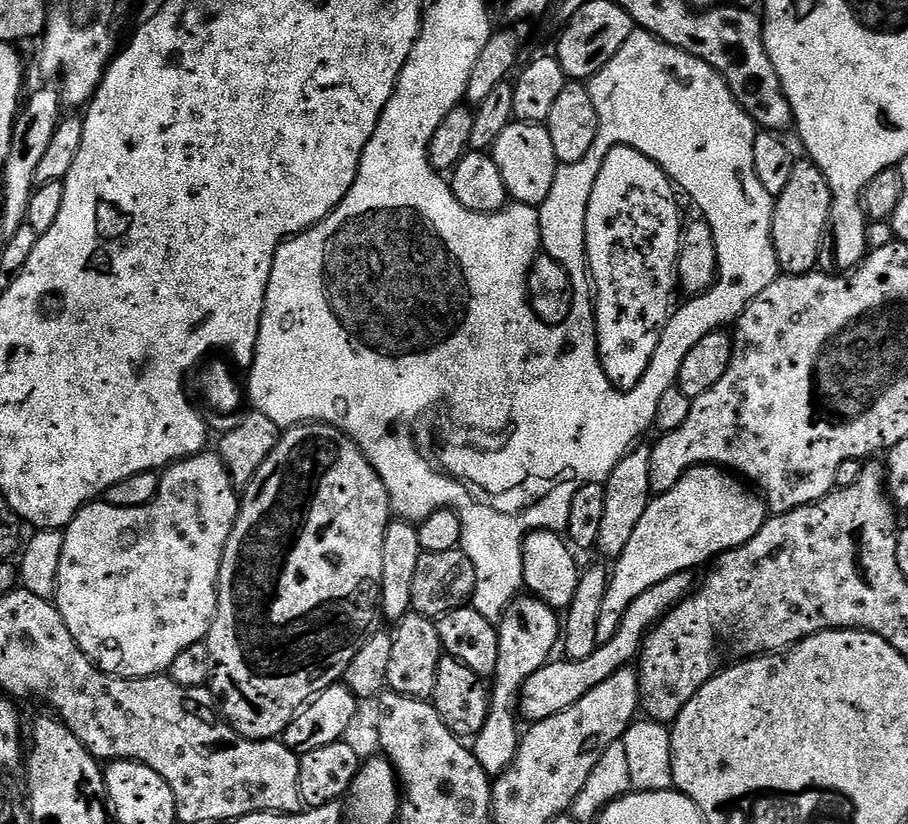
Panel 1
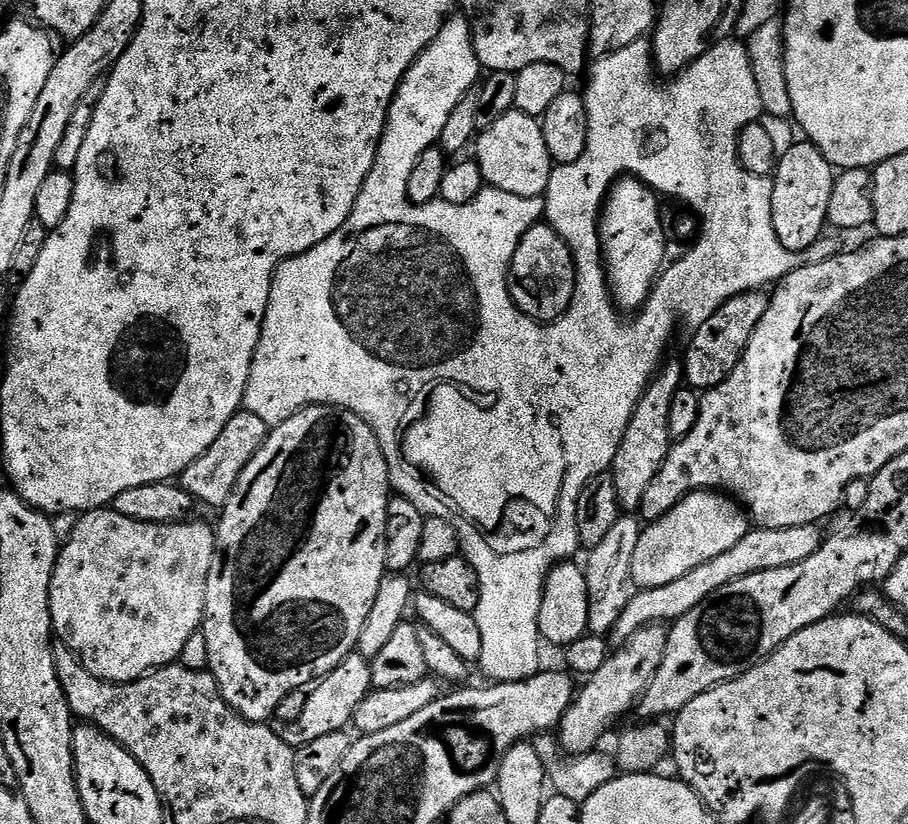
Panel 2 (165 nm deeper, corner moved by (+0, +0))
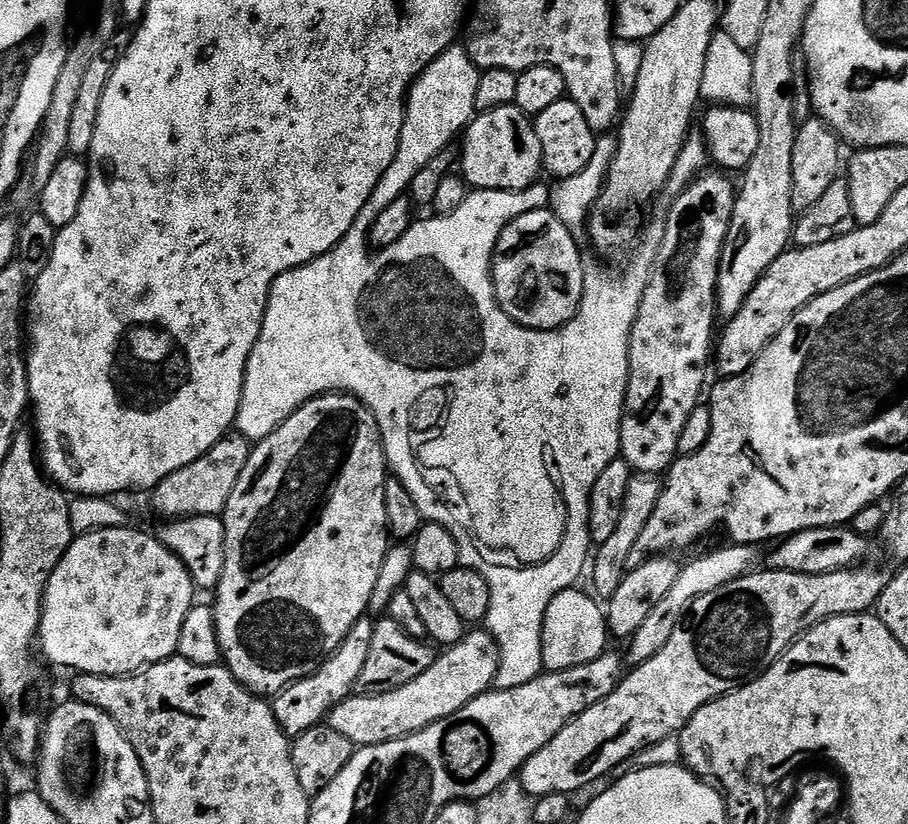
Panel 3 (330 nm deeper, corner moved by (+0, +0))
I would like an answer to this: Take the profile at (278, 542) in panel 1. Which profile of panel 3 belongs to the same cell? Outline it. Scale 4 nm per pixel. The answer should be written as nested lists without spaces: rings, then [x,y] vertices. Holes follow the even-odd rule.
[[[329,394],[315,396],[306,402],[274,434],[259,441],[250,454],[250,462],[246,462],[246,470],[242,470],[242,478],[238,478],[238,486],[234,486],[234,494],[230,494],[230,502],[226,502],[222,519],[226,530],[226,560],[222,566],[222,578],[214,590],[216,604],[216,629],[223,663],[238,678],[242,686],[246,686],[255,696],[271,698],[287,688],[295,680],[306,678],[350,634],[354,622],[362,619],[368,612],[370,594],[374,594],[374,586],[378,583],[378,570],[382,570],[382,558],[386,558],[390,547],[390,533],[386,518],[386,498],[384,484],[390,479],[388,460],[384,457],[384,443],[380,437],[380,427],[374,414],[351,394]]]

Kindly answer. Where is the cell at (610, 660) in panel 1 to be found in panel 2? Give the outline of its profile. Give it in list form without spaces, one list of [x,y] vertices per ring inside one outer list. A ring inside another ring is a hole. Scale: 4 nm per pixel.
[[[820,524],[790,526],[782,530],[753,527],[746,534],[746,538],[738,542],[738,546],[730,546],[726,554],[718,554],[718,558],[710,558],[710,562],[702,562],[702,566],[694,566],[690,574],[677,578],[675,582],[666,582],[666,586],[633,591],[622,618],[618,618],[615,628],[610,633],[611,639],[616,639],[615,643],[623,646],[631,636],[638,634],[638,630],[642,630],[647,624],[675,622],[683,616],[688,616],[690,610],[694,610],[694,606],[706,602],[706,598],[710,598],[718,590],[722,590],[722,586],[738,578],[746,578],[762,570],[778,570],[786,566],[794,566],[810,558],[810,554],[818,551],[826,539],[825,533],[820,533],[820,530],[822,530]]]

